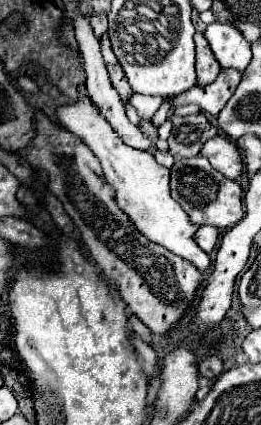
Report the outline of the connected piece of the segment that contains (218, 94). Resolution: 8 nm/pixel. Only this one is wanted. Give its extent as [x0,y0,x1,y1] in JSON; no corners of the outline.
[171,71,241,117]

